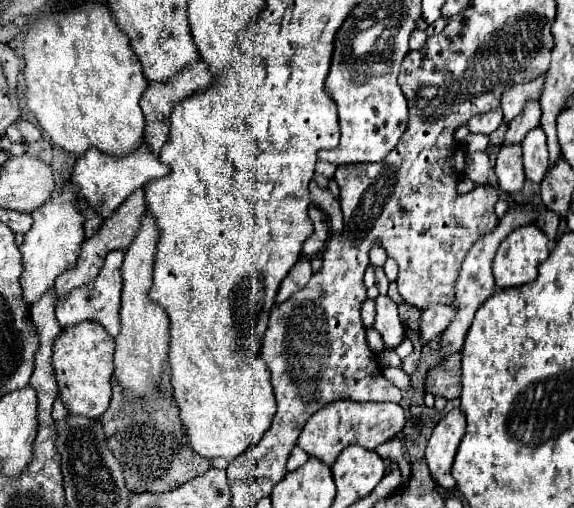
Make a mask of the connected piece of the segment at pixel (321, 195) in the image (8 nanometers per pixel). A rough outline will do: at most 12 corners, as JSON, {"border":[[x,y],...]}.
{"border":[[310,181],[310,201],[322,209],[338,235],[344,229],[340,203]]}

